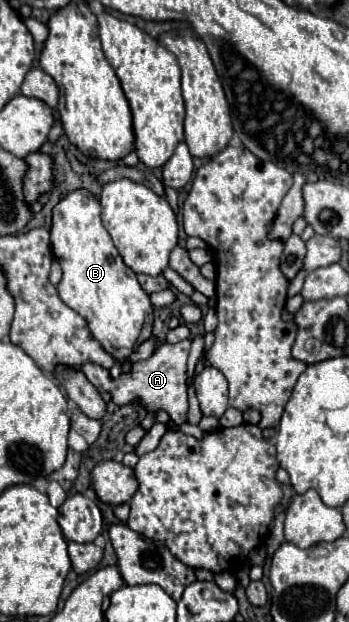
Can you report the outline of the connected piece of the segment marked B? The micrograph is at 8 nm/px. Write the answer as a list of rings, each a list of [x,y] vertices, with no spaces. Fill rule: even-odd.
[[[88,189],[68,191],[54,205],[50,243],[54,259],[64,273],[58,283],[60,299],[86,319],[94,339],[98,339],[112,357],[118,361],[126,359],[152,335],[154,309],[148,293],[140,287],[136,273],[124,265],[112,237],[104,231],[100,203]]]

